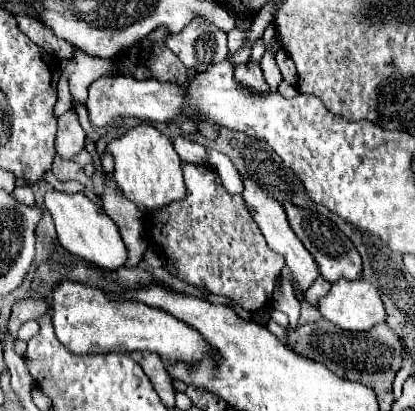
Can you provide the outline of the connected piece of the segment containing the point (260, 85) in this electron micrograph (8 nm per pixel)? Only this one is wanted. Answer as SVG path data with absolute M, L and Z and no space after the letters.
M248 61L248 63L240 63L236 65L236 79L252 89L254 93L266 93L268 91L268 83L264 79L264 73L262 73L262 67L260 63L254 63L254 61Z

